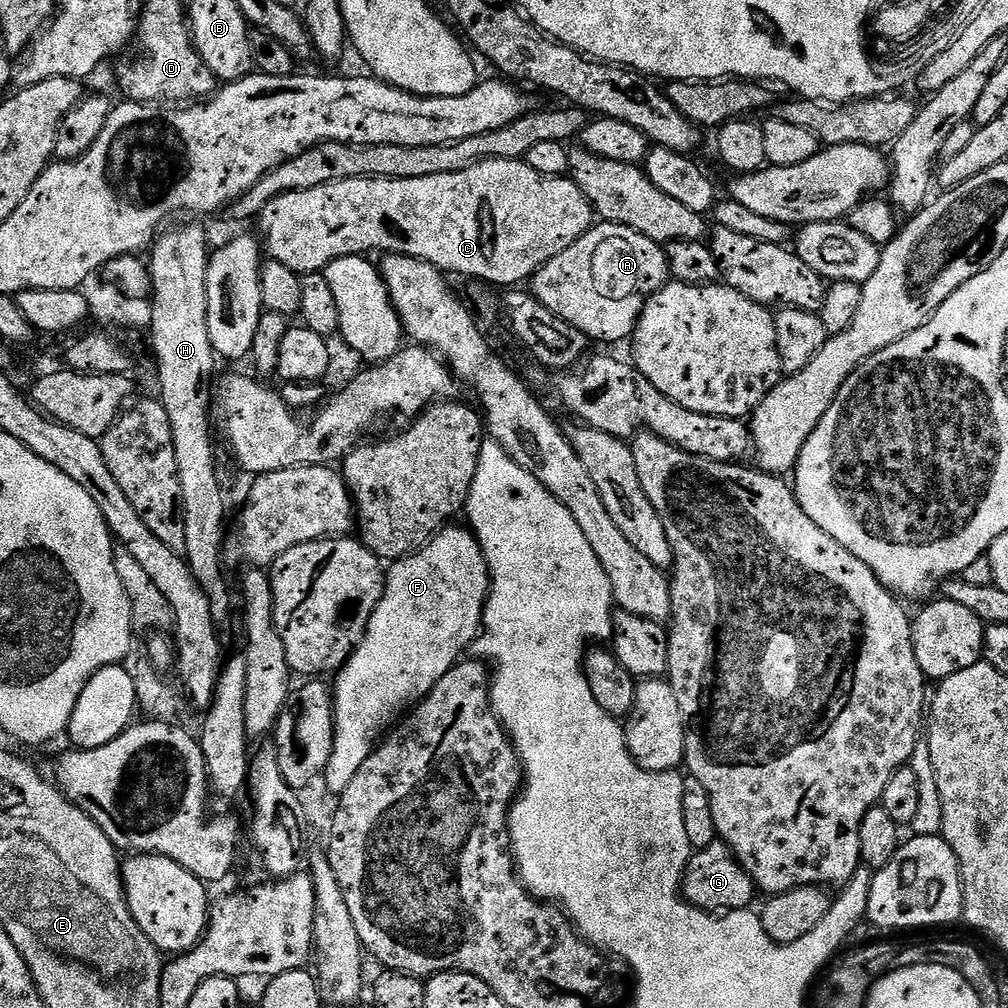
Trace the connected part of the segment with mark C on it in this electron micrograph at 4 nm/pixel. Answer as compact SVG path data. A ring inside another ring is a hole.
M482 160L479 164L470 166L466 170L458 170L454 174L430 174L430 178L406 178L405 180L377 180L375 178L365 178L362 180L339 180L338 182L330 182L326 186L314 186L310 190L298 190L297 192L287 192L282 194L276 200L271 200L258 217L258 225L260 224L259 235L262 237L262 248L269 253L271 259L277 260L282 266L290 266L290 270L301 274L309 272L323 273L330 262L334 262L343 256L364 256L372 254L377 248L380 254L391 254L393 256L409 256L410 258L418 258L436 265L441 272L456 276L473 276L474 279L480 280L485 285L492 284L508 284L504 286L520 286L529 278L536 275L536 271L546 262L550 262L550 258L554 258L558 254L562 254L570 246L574 246L574 242L578 242L578 238L582 238L582 234L586 234L588 229L593 227L594 213L590 202L586 198L586 194L582 194L582 190L578 190L578 186L570 178L562 176L547 176L546 174L538 174L538 170L534 170L524 160Z

